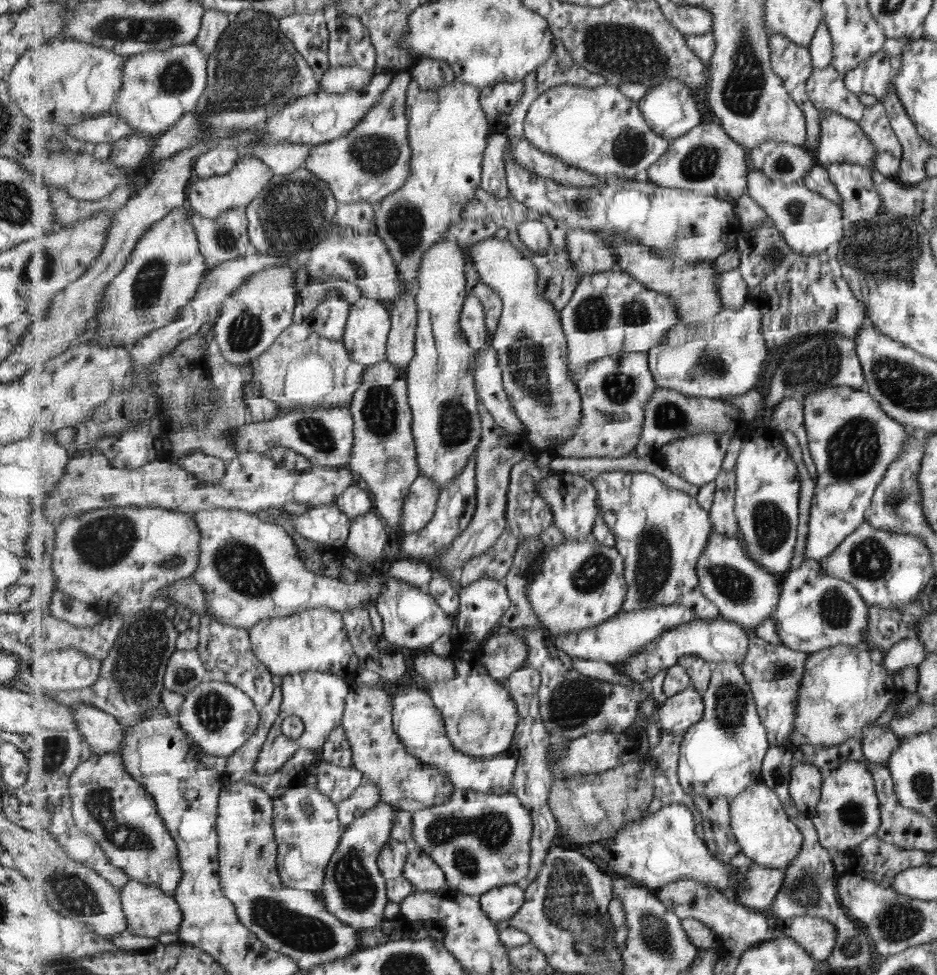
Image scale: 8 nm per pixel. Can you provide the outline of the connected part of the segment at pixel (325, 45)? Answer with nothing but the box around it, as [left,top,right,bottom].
[281,14,330,78]

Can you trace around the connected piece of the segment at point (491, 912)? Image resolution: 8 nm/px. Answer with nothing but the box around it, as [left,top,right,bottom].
[477,884,527,922]

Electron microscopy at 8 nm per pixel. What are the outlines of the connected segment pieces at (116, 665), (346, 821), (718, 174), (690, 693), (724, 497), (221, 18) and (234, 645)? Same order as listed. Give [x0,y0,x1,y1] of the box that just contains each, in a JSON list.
[[48,608,179,727],[338,777,381,828],[646,124,747,200],[660,686,706,735],[710,469,741,538],[195,9,233,56],[196,614,277,709]]

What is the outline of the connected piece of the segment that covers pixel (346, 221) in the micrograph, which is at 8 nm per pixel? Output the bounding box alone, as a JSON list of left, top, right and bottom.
[334,200,376,233]

